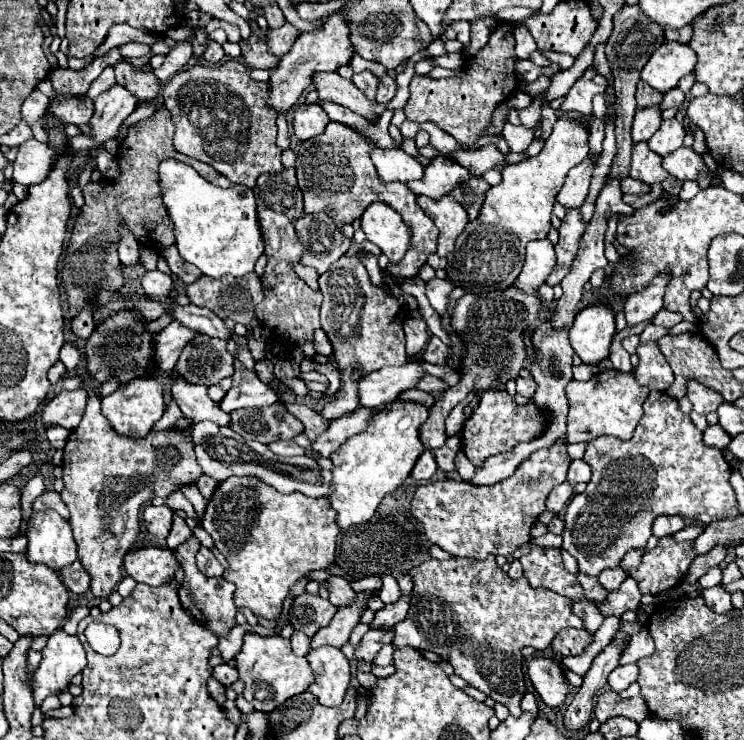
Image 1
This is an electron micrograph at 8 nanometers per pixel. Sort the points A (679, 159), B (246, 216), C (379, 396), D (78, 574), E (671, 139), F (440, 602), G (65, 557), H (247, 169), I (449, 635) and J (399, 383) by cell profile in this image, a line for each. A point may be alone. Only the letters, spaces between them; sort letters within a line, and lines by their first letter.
A
B
C J
D
E
F I
G
H

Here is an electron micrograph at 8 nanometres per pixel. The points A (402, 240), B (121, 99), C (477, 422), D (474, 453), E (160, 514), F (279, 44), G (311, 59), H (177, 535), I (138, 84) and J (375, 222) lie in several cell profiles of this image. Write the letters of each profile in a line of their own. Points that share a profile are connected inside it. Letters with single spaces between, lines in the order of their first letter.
A J
B
C D
E
F
G
H
I

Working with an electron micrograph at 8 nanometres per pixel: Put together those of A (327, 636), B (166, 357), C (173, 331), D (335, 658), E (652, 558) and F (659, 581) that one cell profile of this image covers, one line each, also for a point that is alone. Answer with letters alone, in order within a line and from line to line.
A
B C
D
E F

